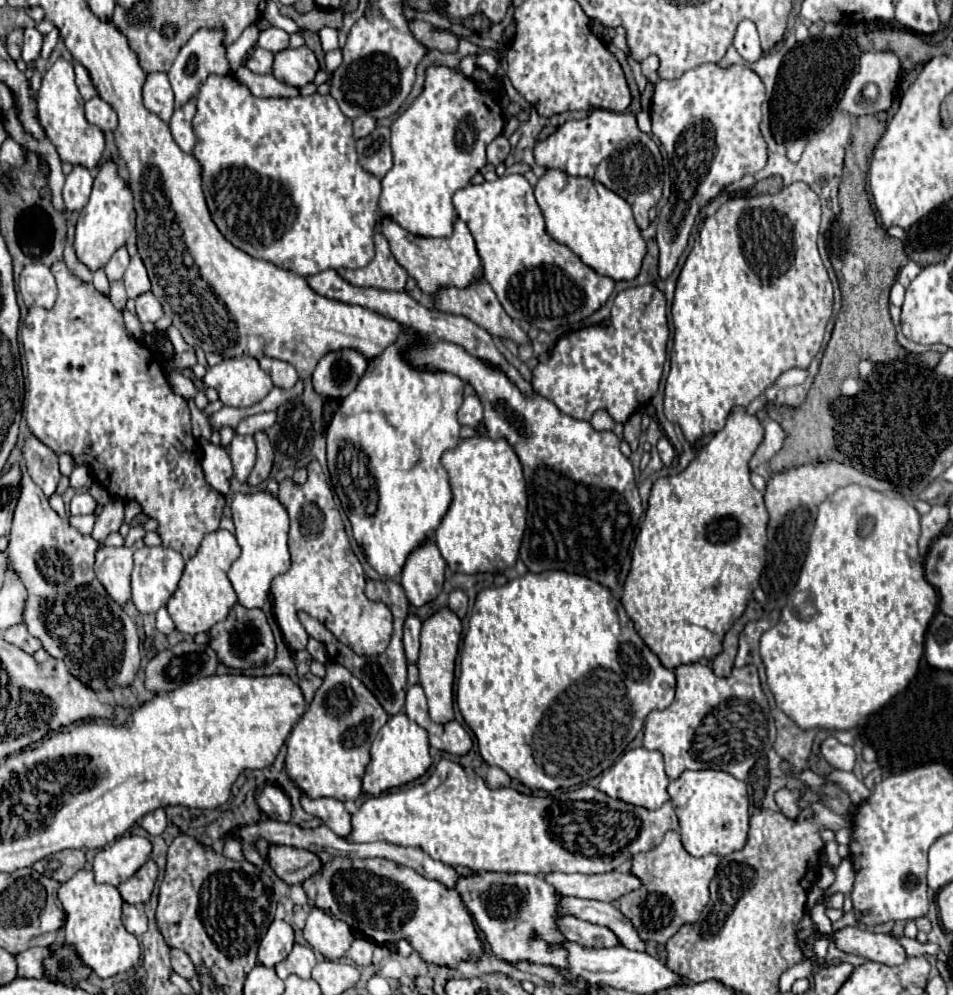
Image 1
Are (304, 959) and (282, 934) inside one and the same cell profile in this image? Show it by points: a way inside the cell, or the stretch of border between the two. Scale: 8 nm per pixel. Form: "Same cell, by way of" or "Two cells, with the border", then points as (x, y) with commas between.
Two cells, with the border (275, 968), (281, 961), (283, 961), (283, 959), (287, 958), (287, 955), (289, 955), (289, 953), (292, 951), (293, 945), (295, 944)

